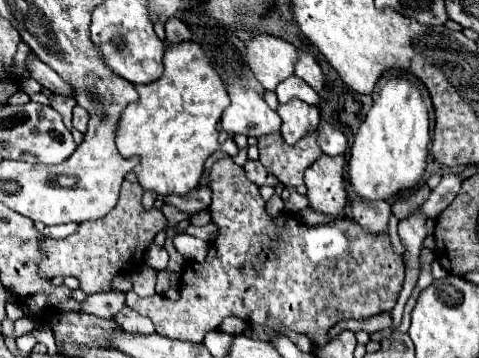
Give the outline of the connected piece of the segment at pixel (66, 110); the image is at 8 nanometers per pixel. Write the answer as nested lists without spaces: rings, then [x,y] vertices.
[[[52,96],[50,98],[50,106],[62,114],[62,120],[66,124],[66,128],[72,128],[72,108],[76,106],[76,102],[72,102],[72,98],[60,98],[60,96]]]

